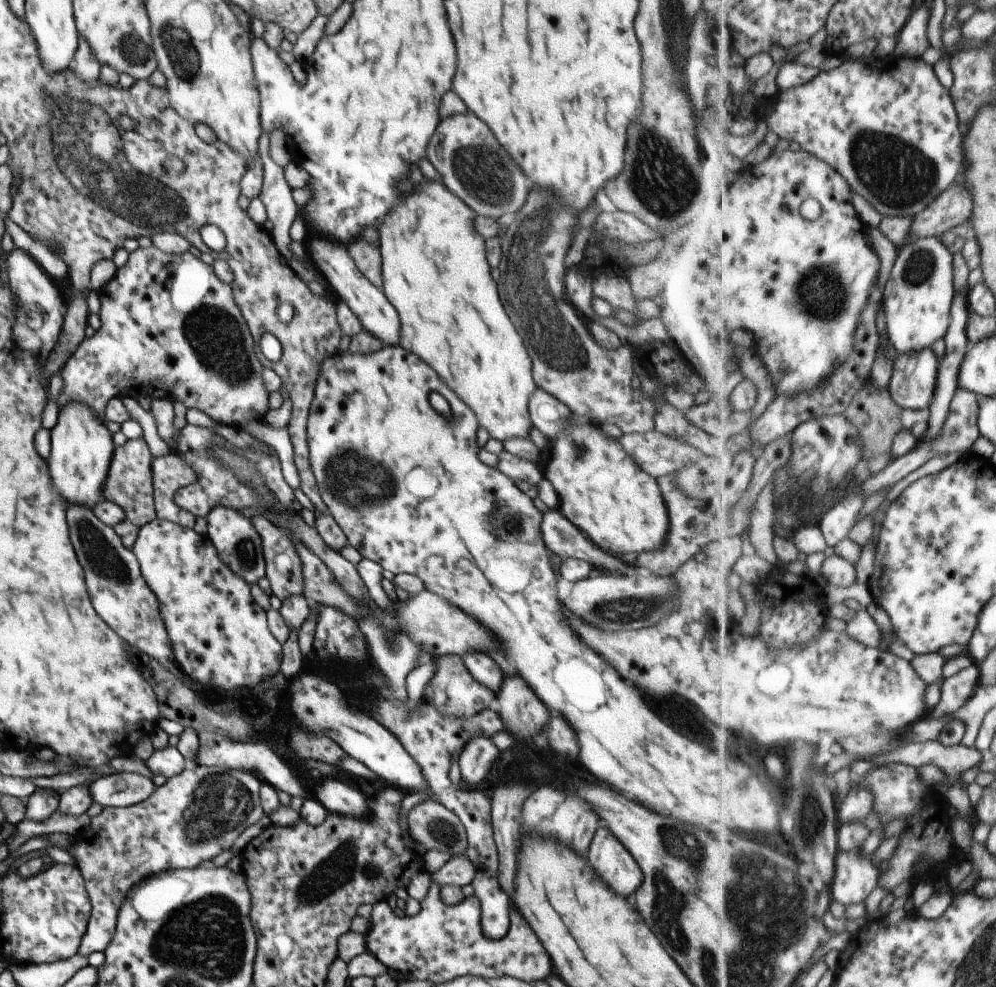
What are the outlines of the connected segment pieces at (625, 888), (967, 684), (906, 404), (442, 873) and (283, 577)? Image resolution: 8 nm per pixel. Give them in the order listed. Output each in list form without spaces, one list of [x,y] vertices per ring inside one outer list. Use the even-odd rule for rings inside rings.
[[[598,826],[592,838],[588,862],[594,874],[618,896],[628,898],[638,890],[643,878],[640,866],[624,845],[606,830],[606,826]]]
[[[974,663],[960,674],[944,678],[942,685],[942,702],[931,710],[929,718],[946,718],[946,716],[962,710],[970,702],[980,687],[980,665]]]
[[[914,350],[896,356],[890,390],[896,402],[904,409],[931,409],[940,378],[941,359],[934,350]]]
[[[466,854],[454,855],[450,860],[436,872],[429,873],[431,882],[438,886],[466,886],[472,884],[476,876],[476,866]]]
[[[250,517],[254,530],[260,534],[265,558],[265,576],[274,596],[280,600],[288,596],[302,596],[302,560],[294,548],[292,538],[284,529],[264,517]]]

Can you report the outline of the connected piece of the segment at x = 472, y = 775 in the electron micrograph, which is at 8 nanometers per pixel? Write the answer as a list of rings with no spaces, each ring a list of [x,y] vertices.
[[[476,736],[468,740],[459,754],[460,772],[464,785],[471,788],[484,782],[496,758],[498,758],[498,750],[492,744],[492,737]]]

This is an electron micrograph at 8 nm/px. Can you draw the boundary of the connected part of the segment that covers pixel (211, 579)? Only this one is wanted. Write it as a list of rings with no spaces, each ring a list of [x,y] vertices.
[[[156,518],[146,524],[146,526],[140,528],[136,542],[131,549],[134,554],[136,554],[136,558],[138,558],[141,573],[146,584],[148,584],[148,588],[150,588],[150,590],[156,594],[156,598],[158,598],[160,616],[162,616],[164,628],[166,628],[166,632],[168,632],[168,640],[170,640],[170,646],[172,646],[174,651],[174,660],[179,664],[179,668],[184,672],[188,681],[196,681],[203,685],[214,684],[214,686],[220,686],[220,688],[225,688],[226,690],[234,690],[234,688],[246,688],[246,686],[254,687],[269,677],[273,678],[278,675],[278,672],[281,670],[283,650],[278,639],[274,638],[270,632],[267,622],[267,611],[254,602],[250,590],[251,585],[244,582],[243,578],[240,578],[238,574],[234,574],[234,572],[220,560],[214,544],[210,542],[210,538],[208,538],[207,535],[198,534],[193,528],[186,528],[180,526],[180,524],[174,524],[174,522],[170,522],[169,520]]]

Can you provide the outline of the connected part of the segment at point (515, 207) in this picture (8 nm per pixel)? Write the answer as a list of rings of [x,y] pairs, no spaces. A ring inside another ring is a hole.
[[[456,114],[440,120],[428,146],[428,160],[442,174],[450,192],[486,218],[500,219],[504,214],[516,214],[528,198],[530,188],[526,186],[526,176],[516,170],[490,128],[474,114]]]

